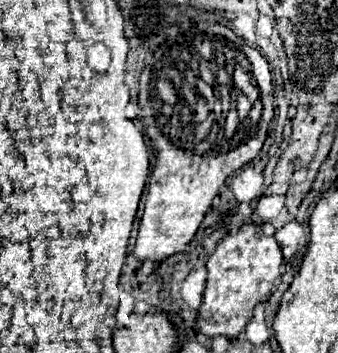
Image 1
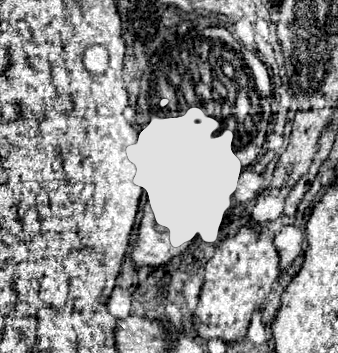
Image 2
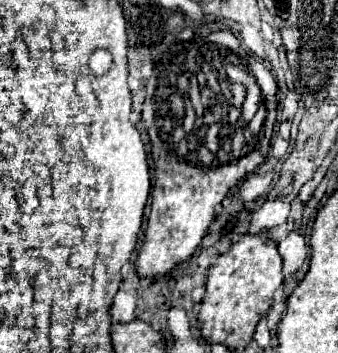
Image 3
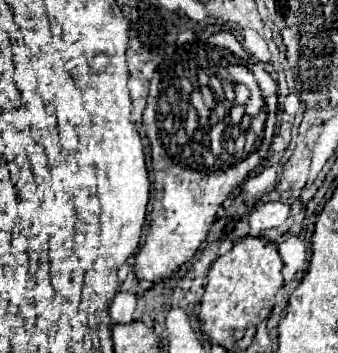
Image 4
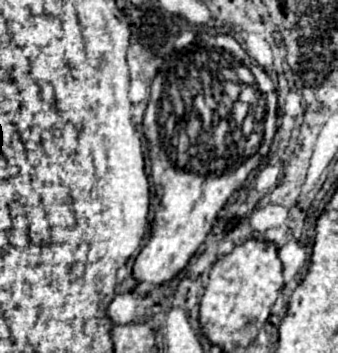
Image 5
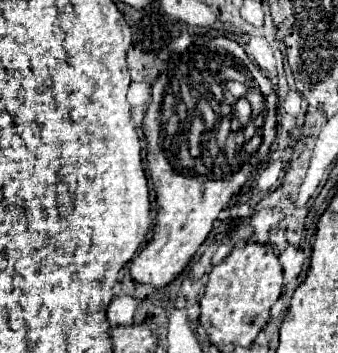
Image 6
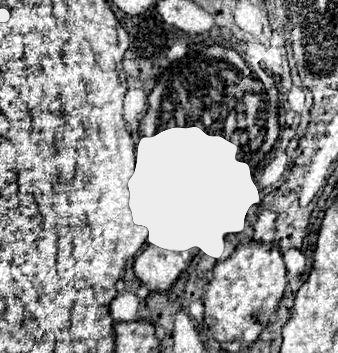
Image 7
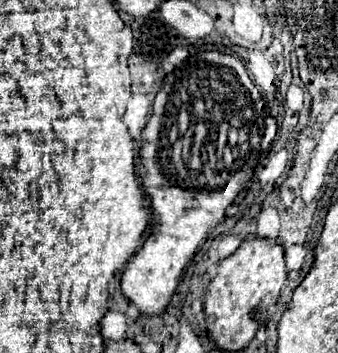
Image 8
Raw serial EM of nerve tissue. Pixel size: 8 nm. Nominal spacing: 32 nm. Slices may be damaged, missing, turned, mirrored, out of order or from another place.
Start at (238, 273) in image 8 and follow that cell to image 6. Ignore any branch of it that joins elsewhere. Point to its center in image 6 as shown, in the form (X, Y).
(240, 292)

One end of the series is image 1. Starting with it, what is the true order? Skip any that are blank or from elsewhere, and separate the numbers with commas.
1, 2, 3, 4, 5, 6, 7, 8

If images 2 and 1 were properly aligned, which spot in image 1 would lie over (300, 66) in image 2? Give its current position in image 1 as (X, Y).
(302, 64)

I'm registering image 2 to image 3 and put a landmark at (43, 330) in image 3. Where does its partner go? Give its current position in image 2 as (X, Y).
(47, 334)

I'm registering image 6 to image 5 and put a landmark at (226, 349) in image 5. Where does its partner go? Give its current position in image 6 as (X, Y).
(226, 349)

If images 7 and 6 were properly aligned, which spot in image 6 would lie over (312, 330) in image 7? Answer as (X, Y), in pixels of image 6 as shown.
(308, 335)

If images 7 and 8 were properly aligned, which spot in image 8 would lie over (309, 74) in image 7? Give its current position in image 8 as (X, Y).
(309, 73)

